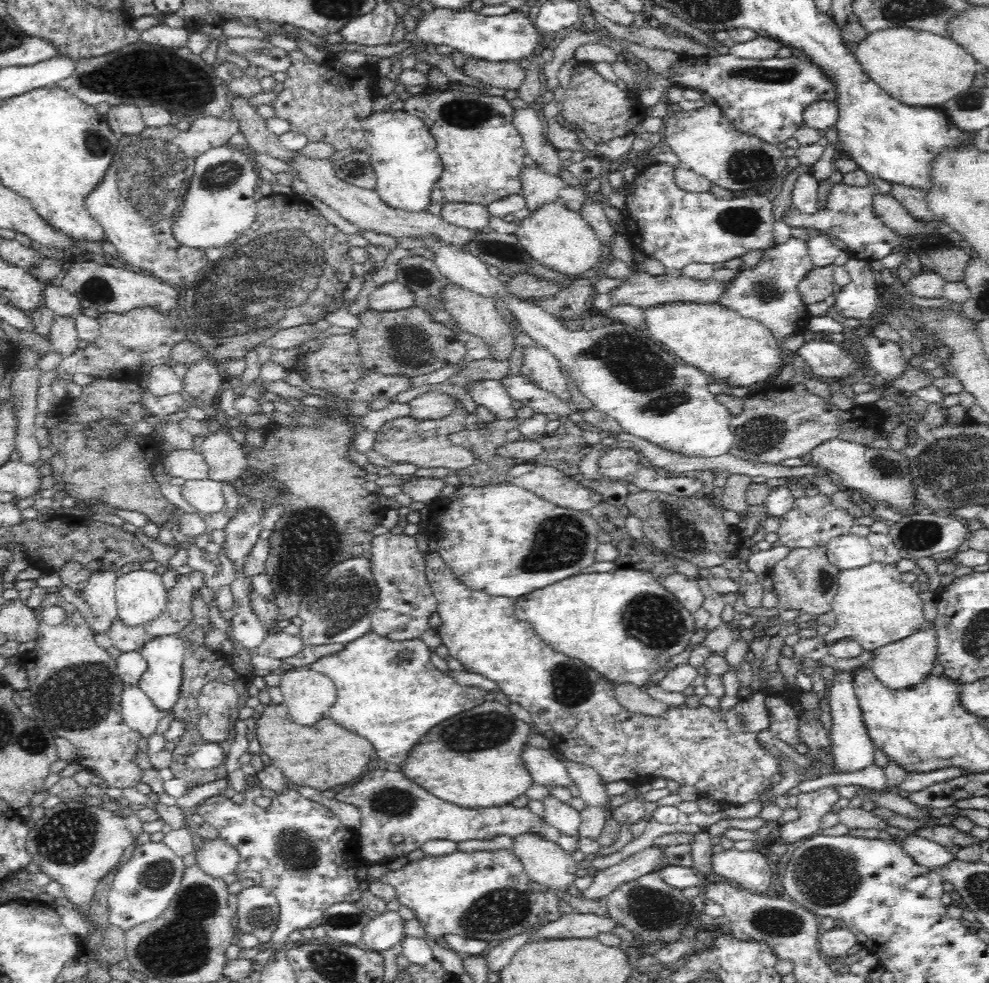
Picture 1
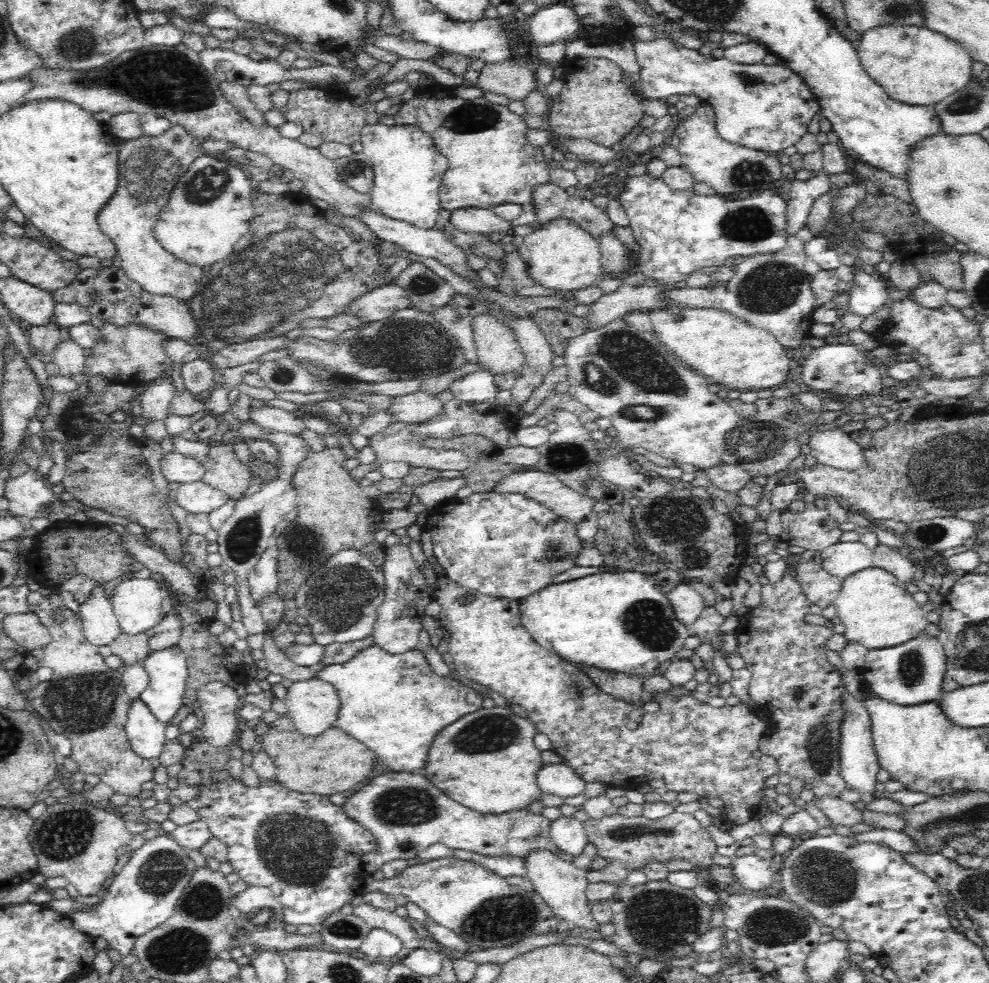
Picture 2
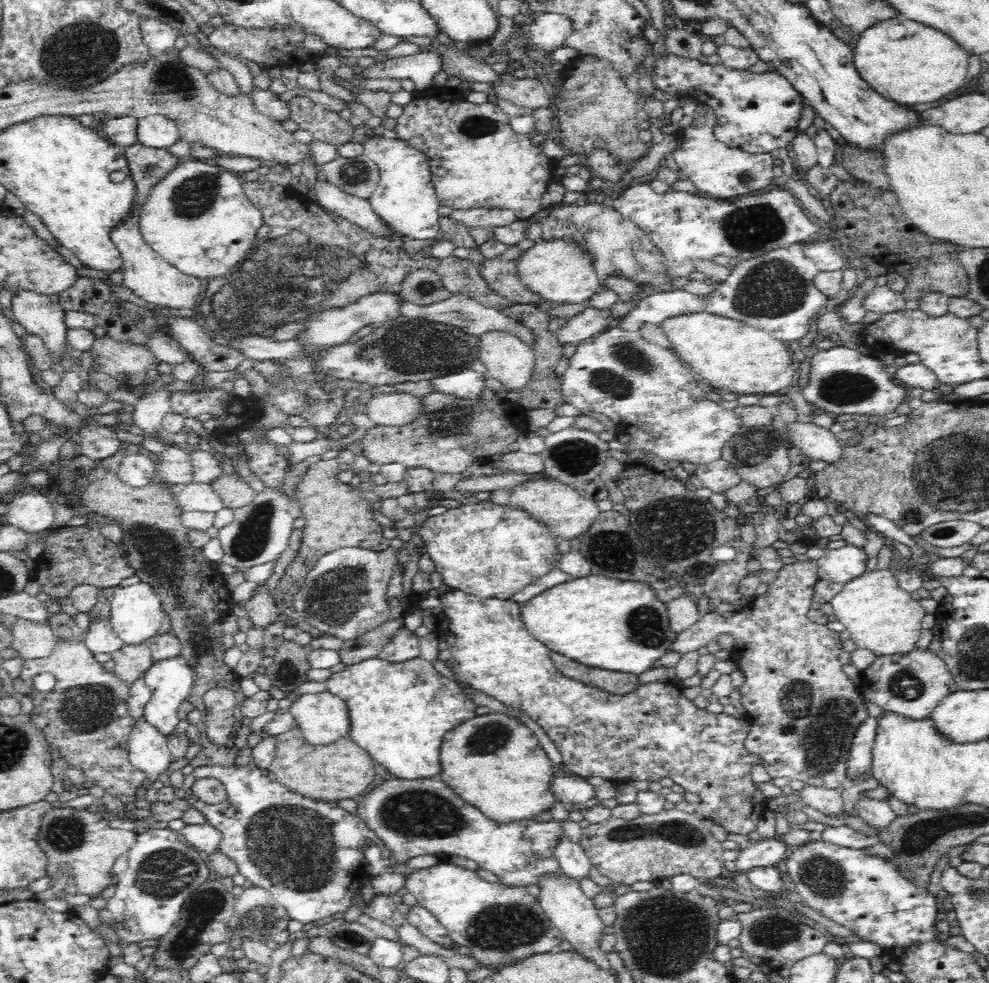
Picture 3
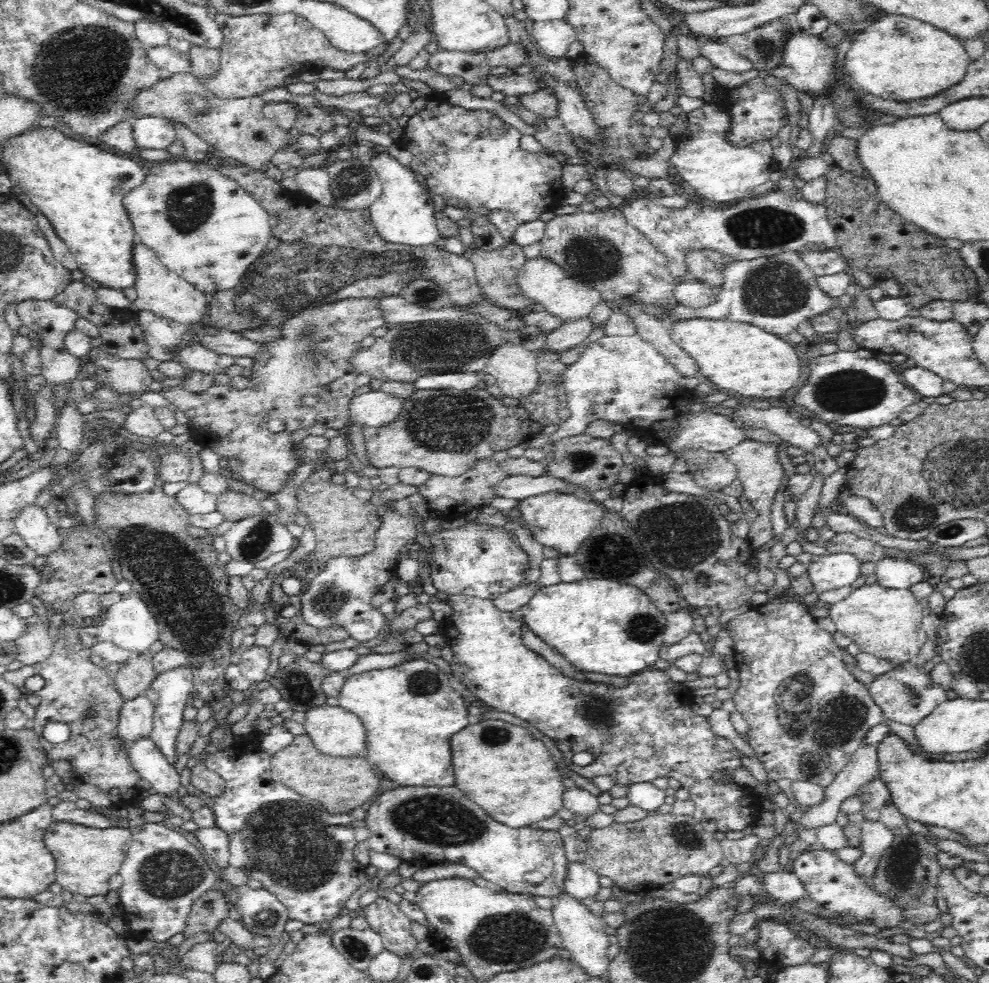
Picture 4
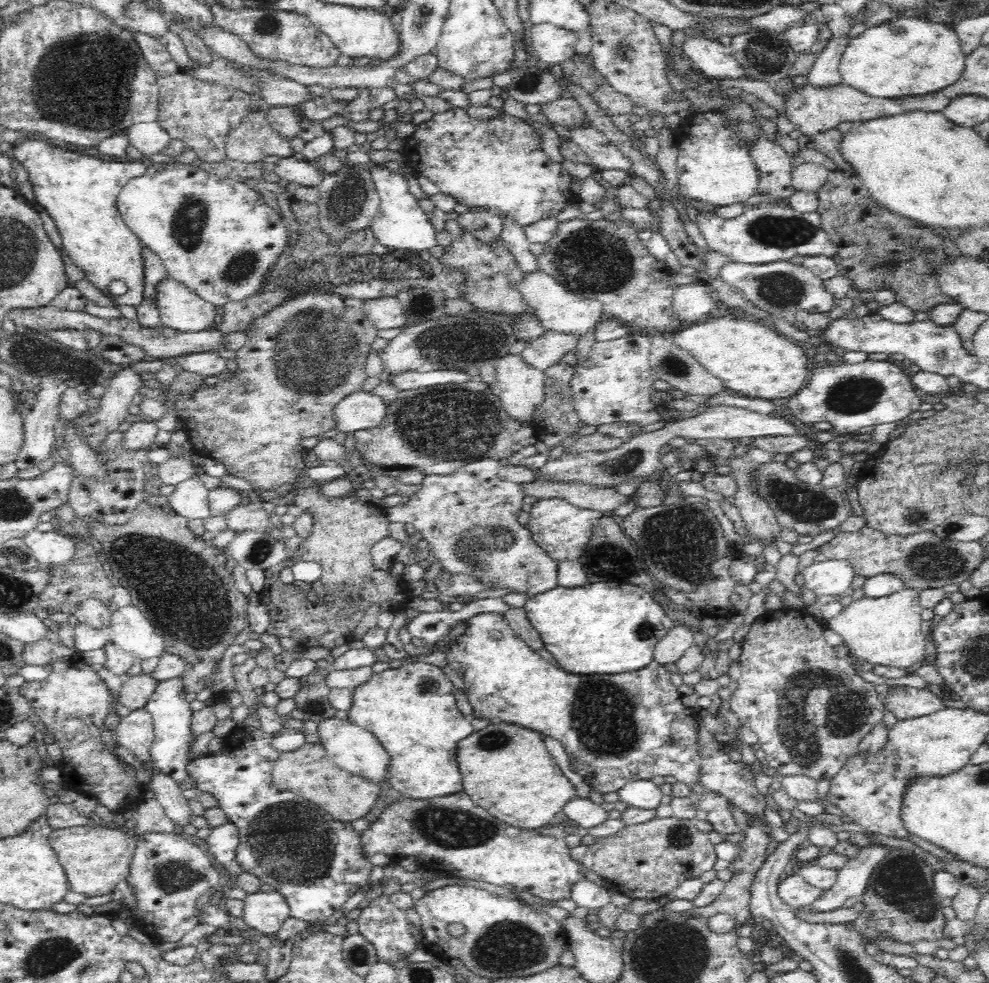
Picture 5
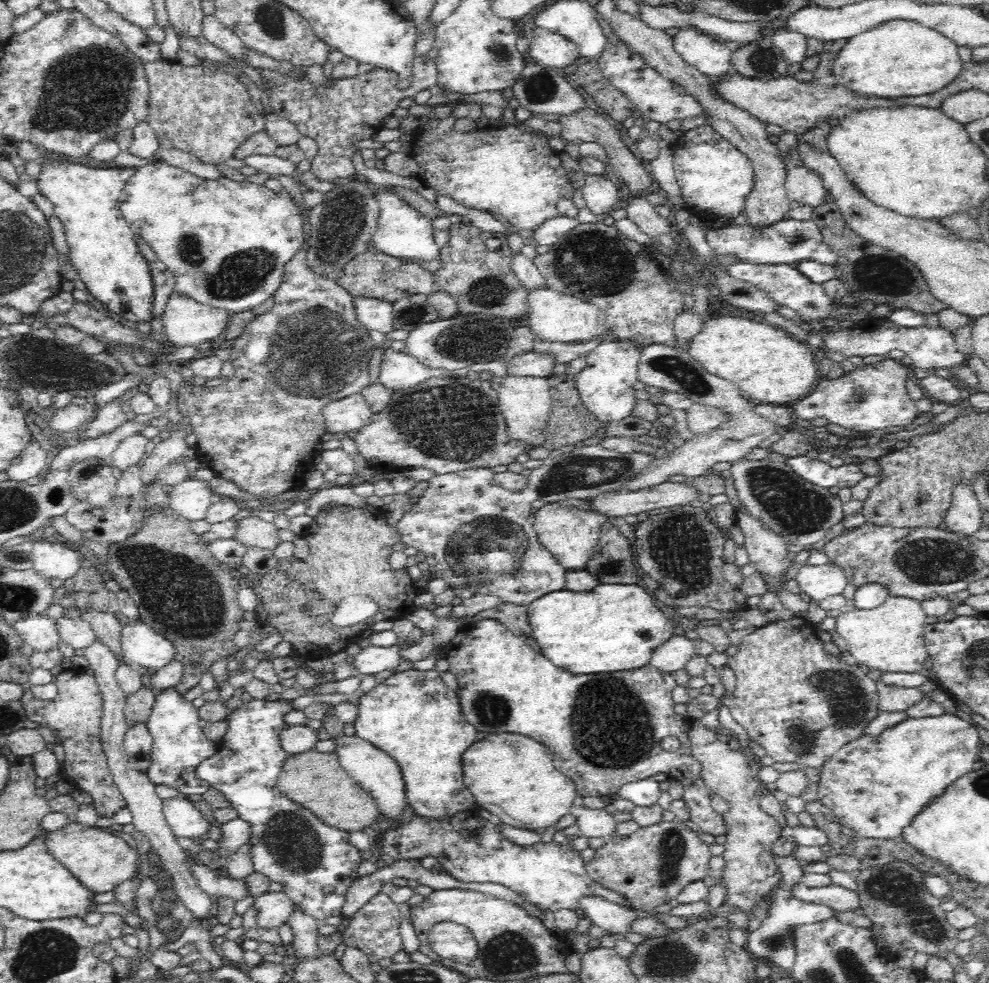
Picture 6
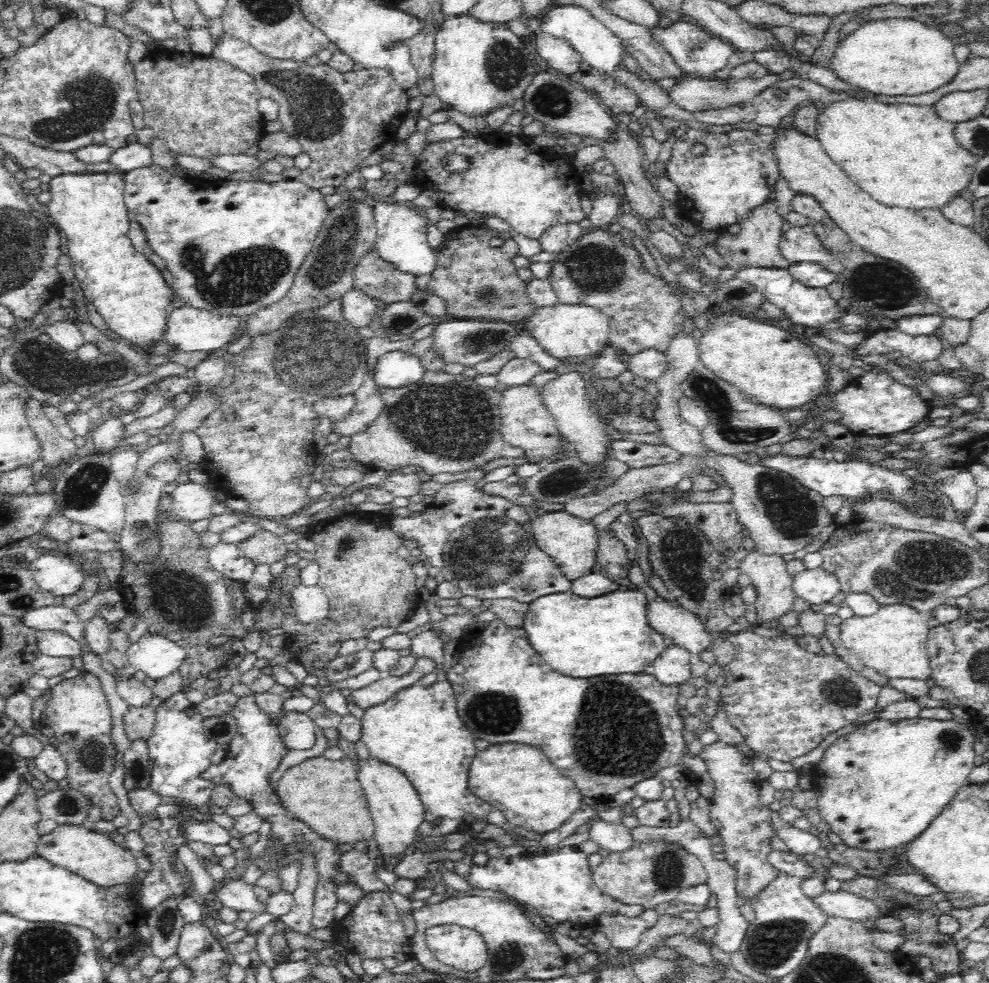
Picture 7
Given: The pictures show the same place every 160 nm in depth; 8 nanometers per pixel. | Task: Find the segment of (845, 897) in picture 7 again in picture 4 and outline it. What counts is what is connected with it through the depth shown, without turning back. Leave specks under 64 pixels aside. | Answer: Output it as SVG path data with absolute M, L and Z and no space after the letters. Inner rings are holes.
M779 870L770 872L764 876L764 885L768 893L777 902L793 905L796 900L802 900L809 896L806 887L794 872Z

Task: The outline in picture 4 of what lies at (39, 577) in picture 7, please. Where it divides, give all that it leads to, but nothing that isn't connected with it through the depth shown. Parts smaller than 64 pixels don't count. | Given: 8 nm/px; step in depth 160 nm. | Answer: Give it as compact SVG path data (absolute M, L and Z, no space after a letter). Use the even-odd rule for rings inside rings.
M35 504L26 508L16 518L15 529L26 546L37 554L39 561L60 550L62 546L62 537L58 529L50 523L44 508Z

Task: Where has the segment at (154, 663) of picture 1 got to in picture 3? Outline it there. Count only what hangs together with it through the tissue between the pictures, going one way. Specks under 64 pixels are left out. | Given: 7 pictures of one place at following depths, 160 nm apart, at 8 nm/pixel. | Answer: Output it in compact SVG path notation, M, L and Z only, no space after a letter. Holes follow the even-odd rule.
M177 657L155 663L143 678L152 692L150 703L145 709L144 719L168 739L176 732L176 724L179 722L178 709L180 704L188 699L195 682L193 669L186 660Z

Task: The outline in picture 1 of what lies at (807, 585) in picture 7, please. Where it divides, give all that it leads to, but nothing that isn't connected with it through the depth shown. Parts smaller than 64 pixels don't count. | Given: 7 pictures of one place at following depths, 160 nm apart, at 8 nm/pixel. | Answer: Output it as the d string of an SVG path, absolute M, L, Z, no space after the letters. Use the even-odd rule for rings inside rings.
M854 533L832 538L825 546L829 564L840 572L862 568L873 562L873 548L867 537Z

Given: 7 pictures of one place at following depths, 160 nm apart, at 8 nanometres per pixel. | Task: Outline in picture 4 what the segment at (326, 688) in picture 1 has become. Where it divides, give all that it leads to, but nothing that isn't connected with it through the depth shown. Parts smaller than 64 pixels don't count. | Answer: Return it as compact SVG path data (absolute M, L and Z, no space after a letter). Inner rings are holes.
M340 706L313 709L306 713L303 724L322 754L332 758L367 758L368 731L364 723Z

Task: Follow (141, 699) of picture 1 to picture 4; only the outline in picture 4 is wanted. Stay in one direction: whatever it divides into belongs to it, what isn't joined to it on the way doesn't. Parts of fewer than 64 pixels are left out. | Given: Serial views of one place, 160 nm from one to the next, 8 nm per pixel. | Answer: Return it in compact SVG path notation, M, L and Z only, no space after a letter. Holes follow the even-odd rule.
M142 738L127 748L132 766L143 778L143 784L160 798L172 798L181 787L181 777L175 767L168 765L163 754L155 747L151 738Z

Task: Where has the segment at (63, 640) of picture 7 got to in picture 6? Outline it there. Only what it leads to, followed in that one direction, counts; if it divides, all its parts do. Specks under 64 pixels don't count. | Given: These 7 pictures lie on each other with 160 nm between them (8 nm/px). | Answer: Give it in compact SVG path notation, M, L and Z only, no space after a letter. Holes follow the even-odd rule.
M44 614L28 615L12 623L18 635L37 652L48 653L60 646L59 636L54 621Z

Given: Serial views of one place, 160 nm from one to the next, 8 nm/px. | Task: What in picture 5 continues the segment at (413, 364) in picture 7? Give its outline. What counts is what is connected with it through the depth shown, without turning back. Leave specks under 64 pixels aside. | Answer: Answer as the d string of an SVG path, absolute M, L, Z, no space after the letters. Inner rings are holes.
M448 369L431 371L405 370L390 374L389 381L400 391L403 391L439 384L463 383L468 382L468 378L470 378L470 375L466 374L466 372Z

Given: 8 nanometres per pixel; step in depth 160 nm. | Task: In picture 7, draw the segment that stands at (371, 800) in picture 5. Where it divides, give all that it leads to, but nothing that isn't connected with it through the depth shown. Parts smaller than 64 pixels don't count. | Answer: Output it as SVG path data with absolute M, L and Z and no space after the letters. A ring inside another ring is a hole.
M322 755L308 758L301 764L290 767L277 782L276 795L282 805L291 812L296 819L303 822L312 832L323 840L333 844L356 844L372 840L373 818L369 809L367 798L364 794L362 784L359 782L361 766L358 762L347 757L339 760L326 759Z

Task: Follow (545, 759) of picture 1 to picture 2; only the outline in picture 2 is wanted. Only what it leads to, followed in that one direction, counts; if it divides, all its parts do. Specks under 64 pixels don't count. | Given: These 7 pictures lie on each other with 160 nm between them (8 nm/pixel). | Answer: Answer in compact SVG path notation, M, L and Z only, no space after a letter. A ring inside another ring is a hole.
M563 763L545 765L539 771L537 781L542 792L564 799L580 796L587 784L572 768Z

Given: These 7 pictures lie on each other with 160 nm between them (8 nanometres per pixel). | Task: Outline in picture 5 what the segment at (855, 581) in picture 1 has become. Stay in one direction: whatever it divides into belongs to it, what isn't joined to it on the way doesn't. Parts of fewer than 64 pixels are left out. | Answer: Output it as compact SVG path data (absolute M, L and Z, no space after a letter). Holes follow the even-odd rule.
M902 588L882 598L860 598L830 618L827 627L842 637L851 656L872 665L910 668L924 660L925 644L921 631L922 610L919 592Z

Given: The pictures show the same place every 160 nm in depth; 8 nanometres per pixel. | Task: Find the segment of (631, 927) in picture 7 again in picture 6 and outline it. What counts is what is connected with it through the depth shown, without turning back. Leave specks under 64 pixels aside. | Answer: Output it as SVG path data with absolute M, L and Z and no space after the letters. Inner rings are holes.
M584 896L580 898L578 906L593 924L610 936L622 934L624 937L630 932L632 923L640 919L640 916L630 908L608 902L600 896Z

